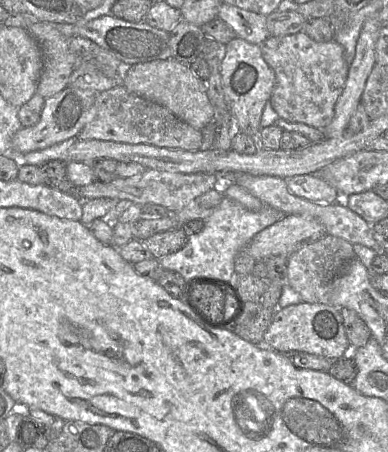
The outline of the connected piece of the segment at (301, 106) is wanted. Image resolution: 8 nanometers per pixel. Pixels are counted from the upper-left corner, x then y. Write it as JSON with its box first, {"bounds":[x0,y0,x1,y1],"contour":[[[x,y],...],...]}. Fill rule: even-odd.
{"bounds":[260,31,349,129],"contour":[[[303,31],[267,38],[260,45],[261,53],[276,75],[269,100],[280,119],[325,129],[333,120],[335,105],[341,95],[349,71],[343,47],[334,39],[318,43]]]}

